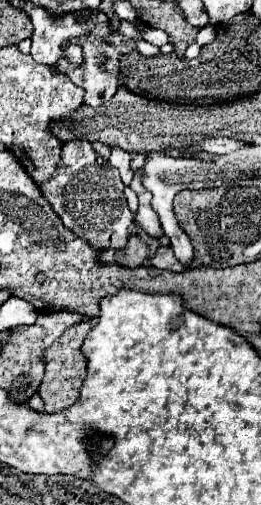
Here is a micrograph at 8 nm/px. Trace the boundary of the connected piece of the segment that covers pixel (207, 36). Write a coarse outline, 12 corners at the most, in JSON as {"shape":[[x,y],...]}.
{"shape":[[208,24],[197,33],[195,42],[203,47],[214,41],[215,26]]}

